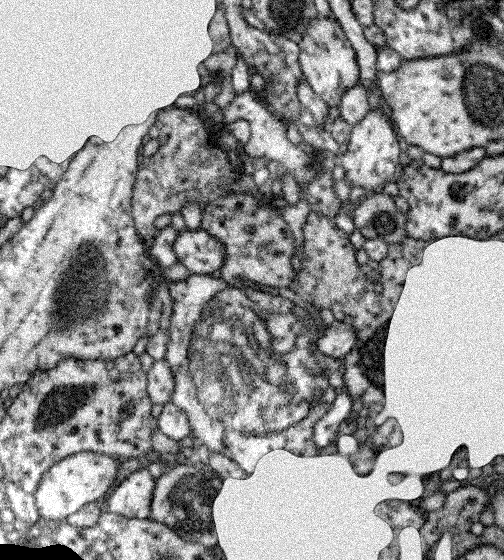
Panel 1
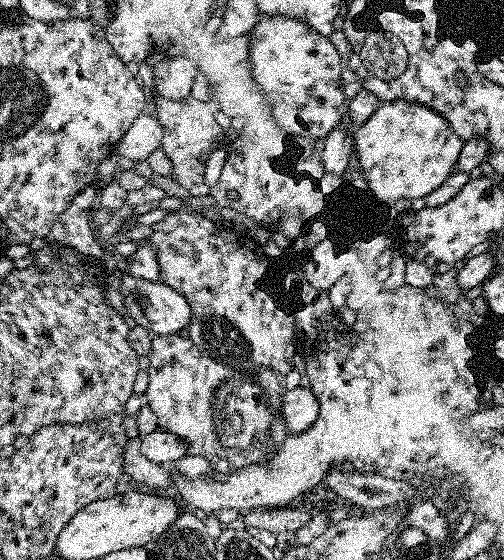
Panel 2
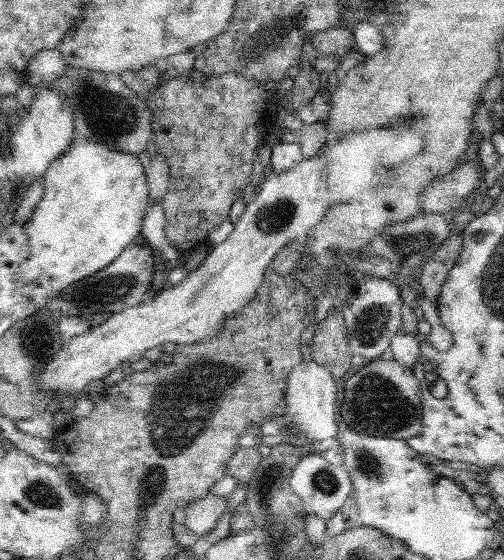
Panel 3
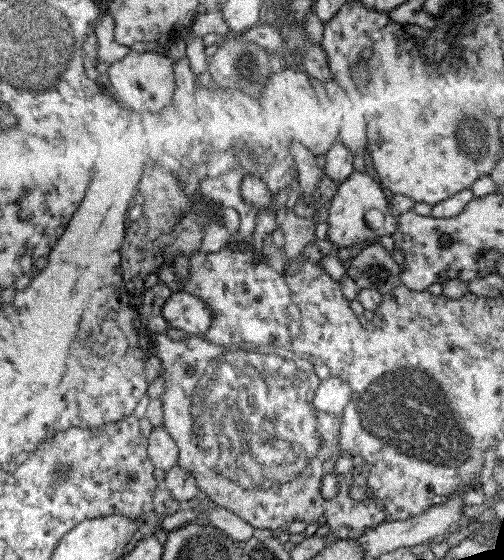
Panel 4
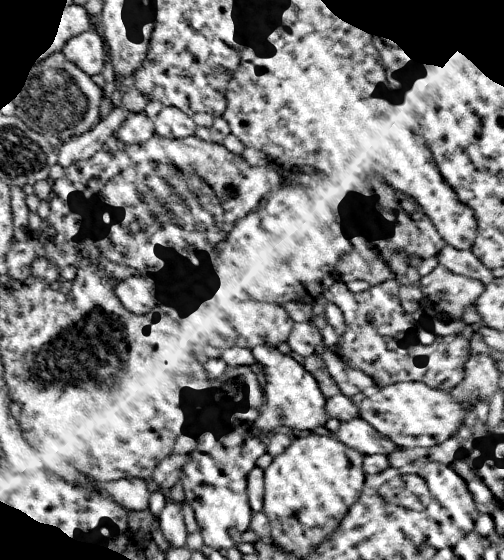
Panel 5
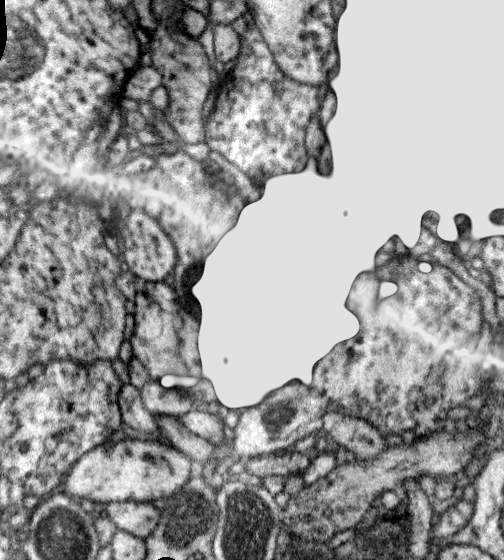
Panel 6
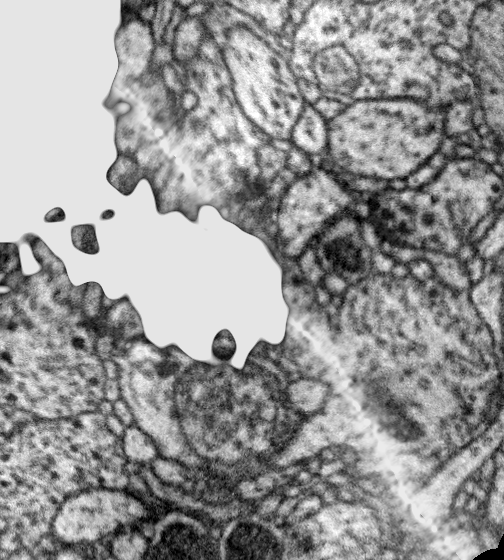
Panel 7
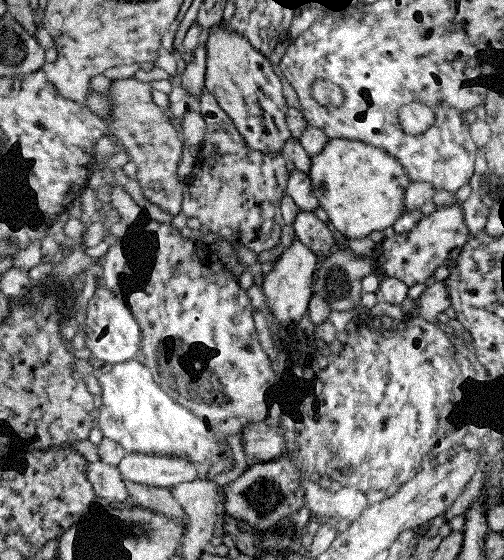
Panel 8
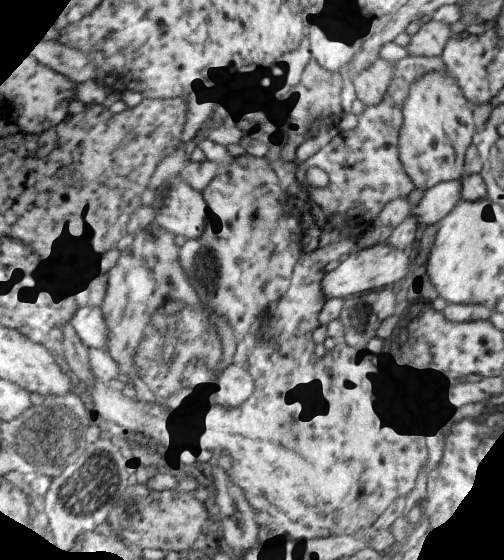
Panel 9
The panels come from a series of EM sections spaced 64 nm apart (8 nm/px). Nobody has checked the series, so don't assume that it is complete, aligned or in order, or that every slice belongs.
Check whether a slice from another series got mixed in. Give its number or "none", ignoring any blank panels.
3

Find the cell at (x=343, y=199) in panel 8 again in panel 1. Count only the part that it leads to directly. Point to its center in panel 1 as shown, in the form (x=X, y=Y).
(x=447, y=104)

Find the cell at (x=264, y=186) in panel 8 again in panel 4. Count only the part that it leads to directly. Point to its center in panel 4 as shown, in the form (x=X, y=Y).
(x=266, y=151)

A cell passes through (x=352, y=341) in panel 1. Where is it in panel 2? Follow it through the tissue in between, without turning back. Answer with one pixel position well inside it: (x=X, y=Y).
(x=300, y=409)

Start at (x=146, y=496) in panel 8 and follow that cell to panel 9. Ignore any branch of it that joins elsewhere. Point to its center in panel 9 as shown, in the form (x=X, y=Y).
(x=316, y=452)

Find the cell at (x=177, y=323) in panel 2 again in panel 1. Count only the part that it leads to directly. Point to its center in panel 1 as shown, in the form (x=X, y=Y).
(x=203, y=254)

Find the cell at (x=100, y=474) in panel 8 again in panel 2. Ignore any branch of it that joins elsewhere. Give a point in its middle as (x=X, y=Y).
(x=157, y=477)

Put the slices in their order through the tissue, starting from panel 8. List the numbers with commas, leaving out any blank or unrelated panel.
8, 6, 2, 9, 7, 5, 4, 1

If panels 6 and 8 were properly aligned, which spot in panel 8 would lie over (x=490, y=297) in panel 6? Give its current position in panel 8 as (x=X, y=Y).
(x=468, y=341)

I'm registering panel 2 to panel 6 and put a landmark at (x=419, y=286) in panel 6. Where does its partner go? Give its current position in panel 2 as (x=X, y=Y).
(x=411, y=320)

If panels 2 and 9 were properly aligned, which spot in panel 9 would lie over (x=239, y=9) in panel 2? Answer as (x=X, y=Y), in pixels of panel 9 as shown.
(x=427, y=36)

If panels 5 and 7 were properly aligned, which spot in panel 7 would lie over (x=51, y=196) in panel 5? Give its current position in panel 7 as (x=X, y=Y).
(x=270, y=499)

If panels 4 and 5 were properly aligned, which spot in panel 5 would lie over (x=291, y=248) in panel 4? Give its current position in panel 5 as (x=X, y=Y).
(x=298, y=327)

